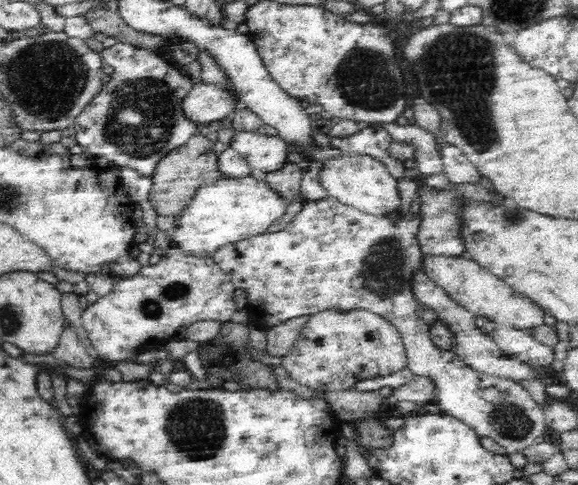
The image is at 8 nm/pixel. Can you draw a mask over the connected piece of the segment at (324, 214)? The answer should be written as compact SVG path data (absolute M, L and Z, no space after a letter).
M323 198L320 201L306 201L303 210L299 212L291 222L288 222L283 228L273 227L271 231L265 231L263 234L258 234L253 238L247 238L239 242L232 242L226 244L215 251L213 258L219 263L221 270L227 273L229 278L234 282L236 289L245 291L247 295L247 308L245 312L249 315L249 324L259 327L259 329L266 330L269 327L280 326L289 320L300 318L301 316L309 316L316 314L320 310L327 309L339 309L339 310L353 310L353 309L365 309L370 310L374 314L379 314L382 318L385 318L391 325L397 328L399 335L401 335L403 344L405 346L405 355L407 356L407 368L416 374L417 376L428 378L434 384L434 396L433 398L441 406L441 410L451 416L458 418L459 421L467 424L479 437L486 436L497 441L499 446L503 446L507 450L507 455L515 454L515 452L523 452L525 448L535 443L535 439L544 434L547 430L547 424L545 423L545 417L543 414L542 406L530 395L528 390L525 390L518 382L514 380L501 378L501 376L489 375L487 373L479 373L473 368L466 366L462 362L457 354L452 351L439 351L437 346L433 344L432 338L430 337L430 326L427 325L418 316L418 304L415 301L411 291L411 275L416 268L422 266L422 260L424 254L420 249L419 243L415 240L416 231L420 223L419 213L410 213L401 218L401 220L391 220L387 216L369 214L355 208L354 206L347 206L336 201L335 198Z

